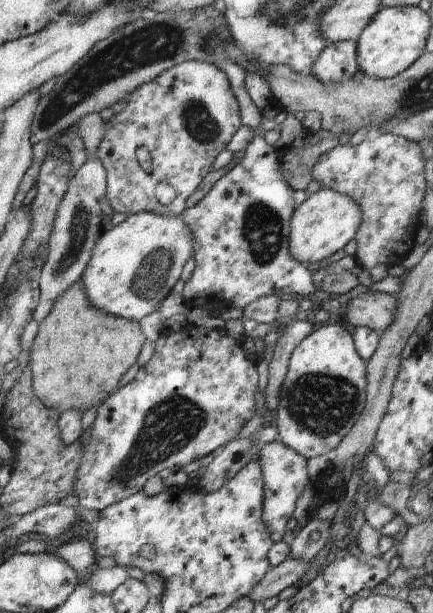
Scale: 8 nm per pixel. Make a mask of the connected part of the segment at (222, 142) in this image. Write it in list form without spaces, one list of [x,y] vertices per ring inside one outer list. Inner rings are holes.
[[[187,61],[165,71],[155,81],[140,86],[126,100],[126,106],[105,125],[105,136],[98,156],[108,172],[108,199],[115,212],[126,215],[157,213],[182,215],[188,200],[213,168],[215,158],[228,148],[228,144],[242,127],[240,102],[234,93],[228,74],[221,67],[203,61]],[[166,182],[176,191],[171,204],[161,204],[155,188]]]

